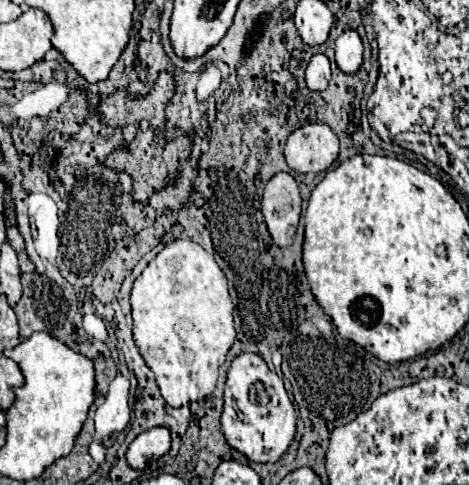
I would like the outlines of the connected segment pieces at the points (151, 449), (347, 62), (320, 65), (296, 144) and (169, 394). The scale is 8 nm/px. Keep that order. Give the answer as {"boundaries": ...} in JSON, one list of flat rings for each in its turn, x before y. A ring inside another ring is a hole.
{"boundaries":[[[155,426,147,432,141,432,127,450,127,462,131,468,145,468,151,460,161,458,171,448,171,434,163,426]],[[355,30,343,32,335,42,335,62,341,72,355,74,363,64,363,44]],[[317,54,311,58,307,72,305,72,307,88,313,92,321,92,329,86,331,82,331,70,329,70,329,60,323,54]],[[305,124,289,134,285,162,301,174,325,172,339,154,339,140,327,124]],[[175,240,165,244,165,248,147,264,143,274,135,280,131,290,131,312,133,312,133,340,145,360,145,364,155,374,157,386,165,402,179,408,187,402,197,402,209,396,217,384,217,370,225,362,229,348,235,342,233,326,233,302,227,290,227,278,199,244,191,240]]]}

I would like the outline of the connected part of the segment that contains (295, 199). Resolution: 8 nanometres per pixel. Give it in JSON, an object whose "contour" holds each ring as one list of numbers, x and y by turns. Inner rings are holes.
{"contour":[[279,172,267,182,261,198,261,210,273,242,279,248,291,246,301,216,299,186,291,174]]}

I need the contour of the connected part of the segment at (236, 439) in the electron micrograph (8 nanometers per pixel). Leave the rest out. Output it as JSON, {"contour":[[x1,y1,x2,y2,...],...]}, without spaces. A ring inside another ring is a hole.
{"contour":[[239,354,231,362,221,428,231,448,245,454,251,462,277,462,295,436,297,414,287,396,283,380,265,364,259,354]]}

